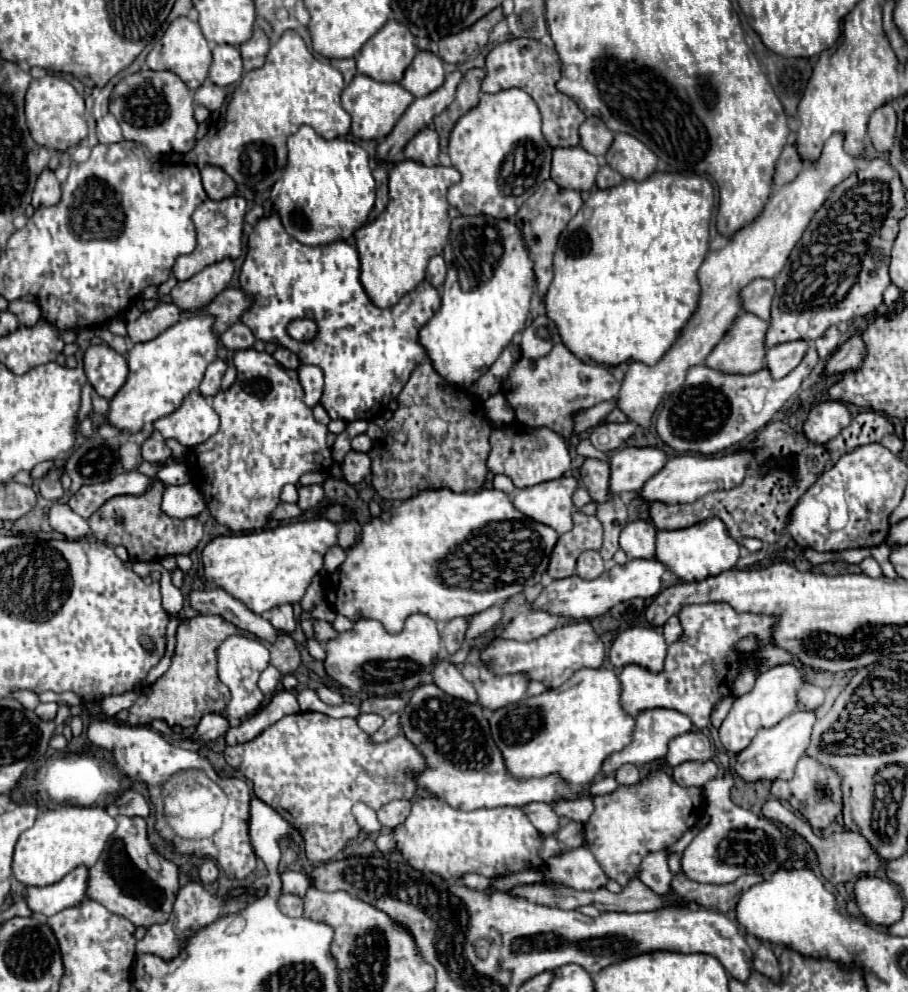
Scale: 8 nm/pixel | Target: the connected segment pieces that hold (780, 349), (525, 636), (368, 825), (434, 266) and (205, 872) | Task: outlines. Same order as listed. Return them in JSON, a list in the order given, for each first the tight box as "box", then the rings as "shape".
[{"box":[767,339,809,379],"shape":[[[803,339],[779,343],[767,351],[767,369],[775,379],[781,379],[801,363],[807,349],[809,349],[809,343]]]},{"box":[501,609,559,641],"shape":[[[525,609],[517,617],[513,617],[513,621],[503,629],[501,637],[515,639],[515,641],[531,641],[553,631],[557,623],[559,623],[559,617],[553,613]]]},{"box":[353,803,383,833],"shape":[[[355,803],[353,805],[353,813],[355,813],[355,819],[359,821],[359,825],[361,825],[363,831],[367,831],[367,833],[379,833],[383,829],[383,825],[377,819],[377,813],[371,807],[367,807],[363,803]]]},{"box":[427,255,445,289],"shape":[[[441,255],[433,257],[429,261],[429,267],[427,267],[427,281],[435,287],[435,289],[441,289],[443,281],[445,281],[445,261]]]},{"box":[199,859,219,885],"shape":[[[211,859],[203,861],[203,865],[199,867],[199,877],[201,877],[201,883],[203,883],[203,885],[211,885],[211,883],[217,879],[217,875],[219,875],[217,865],[215,865]]]}]

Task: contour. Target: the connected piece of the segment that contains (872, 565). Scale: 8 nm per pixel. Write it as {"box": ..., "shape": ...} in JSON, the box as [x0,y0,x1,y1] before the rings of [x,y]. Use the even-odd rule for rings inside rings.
{"box":[859,557,883,579],"shape":[[[867,557],[867,559],[863,559],[861,561],[861,565],[859,565],[859,569],[867,575],[867,577],[873,577],[873,579],[877,579],[877,577],[881,577],[883,575],[883,571],[881,571],[881,565],[873,559],[873,557]]]}

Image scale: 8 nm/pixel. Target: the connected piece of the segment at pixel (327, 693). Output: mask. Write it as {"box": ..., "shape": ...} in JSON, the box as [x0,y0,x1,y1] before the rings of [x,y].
{"box":[317,685,343,705],"shape":[[[325,685],[317,689],[317,695],[319,695],[319,699],[321,699],[323,703],[327,703],[327,705],[343,705],[341,693],[339,693],[339,691],[333,691],[333,689],[325,687]]]}

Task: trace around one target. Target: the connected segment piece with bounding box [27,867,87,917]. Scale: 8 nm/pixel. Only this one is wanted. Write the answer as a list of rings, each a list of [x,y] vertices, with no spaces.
[[[87,867],[73,869],[59,883],[47,887],[27,887],[27,905],[33,913],[55,915],[71,905],[83,901],[87,887]]]

